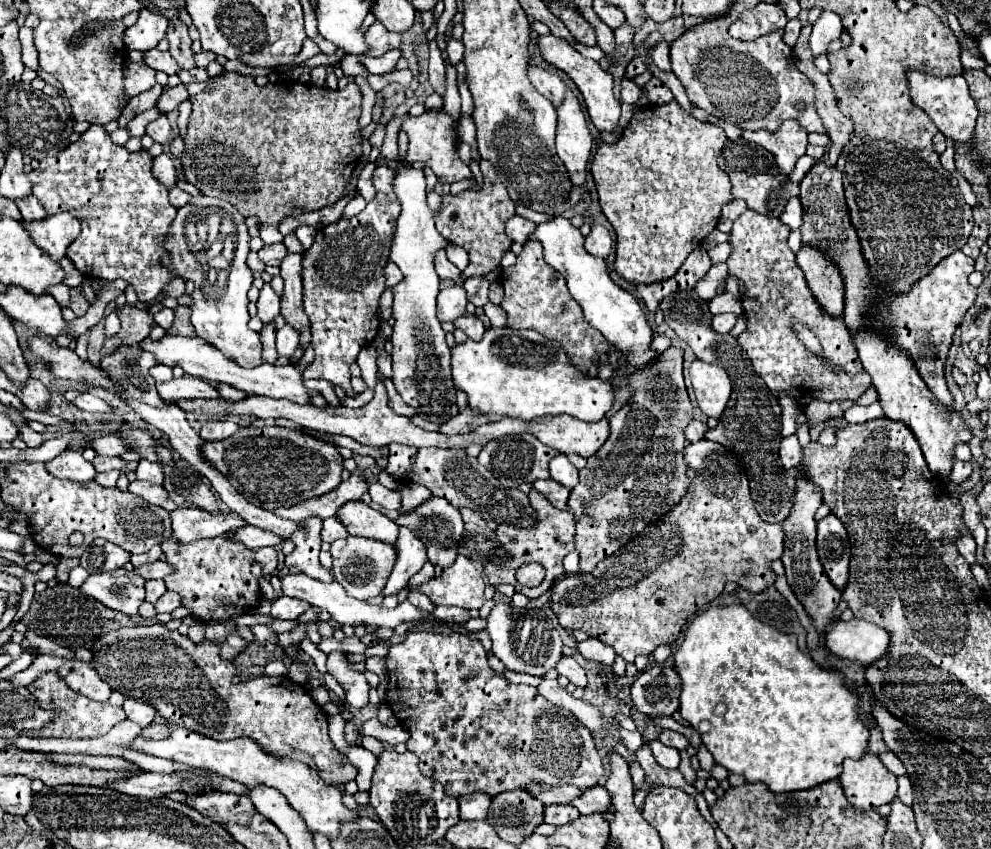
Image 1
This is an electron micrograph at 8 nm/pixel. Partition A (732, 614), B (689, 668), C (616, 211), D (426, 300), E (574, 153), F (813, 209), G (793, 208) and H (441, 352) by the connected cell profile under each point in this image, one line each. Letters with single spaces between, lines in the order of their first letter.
A B
C
D H
E
F
G

